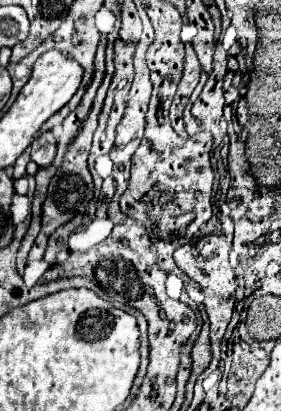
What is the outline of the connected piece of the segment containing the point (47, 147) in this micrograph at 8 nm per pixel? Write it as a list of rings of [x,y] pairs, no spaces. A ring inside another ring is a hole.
[[[44,132],[34,140],[30,150],[32,162],[36,162],[38,168],[48,168],[56,156],[56,138],[52,136],[52,132]]]

